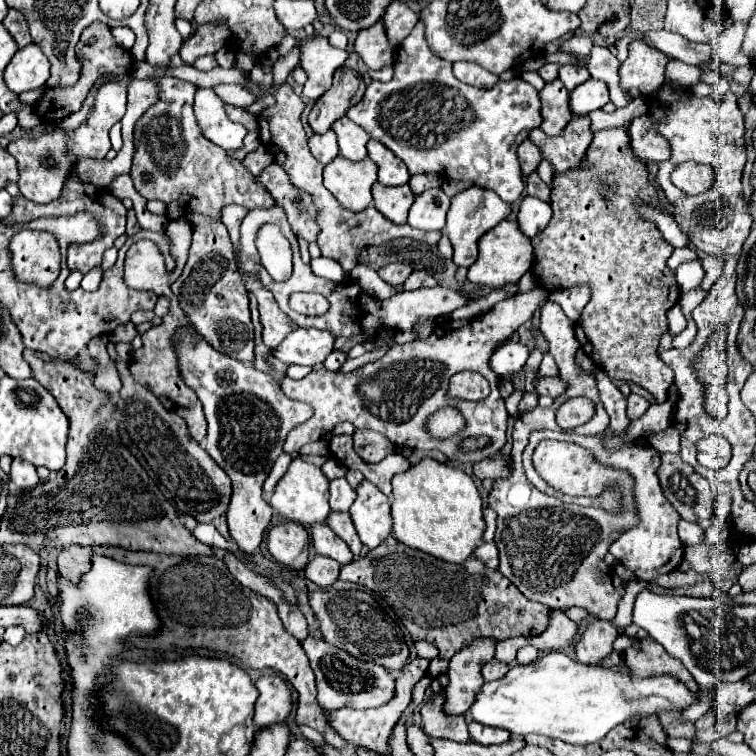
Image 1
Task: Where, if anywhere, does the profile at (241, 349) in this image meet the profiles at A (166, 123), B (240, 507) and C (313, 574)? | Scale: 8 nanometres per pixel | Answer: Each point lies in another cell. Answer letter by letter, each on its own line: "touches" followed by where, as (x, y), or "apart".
A: touches (205, 217)
B: touches (219, 351)
C: apart

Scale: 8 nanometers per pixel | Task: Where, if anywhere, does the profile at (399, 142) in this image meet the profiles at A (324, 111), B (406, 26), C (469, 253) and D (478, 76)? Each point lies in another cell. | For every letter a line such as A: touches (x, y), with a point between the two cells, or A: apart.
A: touches (352, 106)
B: touches (407, 35)
C: touches (493, 192)
D: touches (471, 84)

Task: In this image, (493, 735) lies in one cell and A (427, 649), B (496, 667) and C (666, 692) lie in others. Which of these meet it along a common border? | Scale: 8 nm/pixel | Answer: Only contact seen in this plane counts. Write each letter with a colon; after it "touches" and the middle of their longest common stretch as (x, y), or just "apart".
A: apart
B: apart
C: touches (489, 726)

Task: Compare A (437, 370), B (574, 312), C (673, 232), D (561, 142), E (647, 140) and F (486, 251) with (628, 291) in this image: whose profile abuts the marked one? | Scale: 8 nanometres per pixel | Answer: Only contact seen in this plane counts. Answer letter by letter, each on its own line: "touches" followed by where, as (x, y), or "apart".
A: touches (543, 289)
B: touches (572, 288)
C: touches (653, 221)
D: touches (583, 157)
E: touches (632, 147)
F: touches (533, 253)

